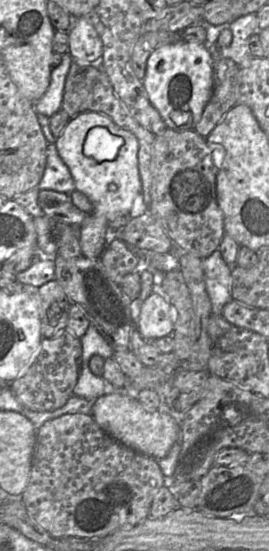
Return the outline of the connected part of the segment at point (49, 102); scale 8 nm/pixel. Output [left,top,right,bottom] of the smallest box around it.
[34,54,72,118]

